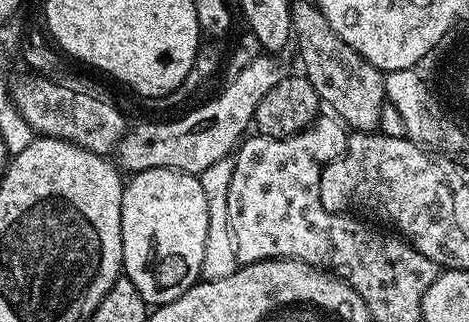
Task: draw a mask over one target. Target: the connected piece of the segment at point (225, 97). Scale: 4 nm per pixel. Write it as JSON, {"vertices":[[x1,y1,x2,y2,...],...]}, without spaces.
{"vertices":[[261,55,245,71,241,71,236,77,230,78,227,86,220,91,219,97,211,97,204,105,199,105,196,109,188,111,184,117,179,117,176,121,147,121,144,125,132,128,123,138,117,150,117,165,120,170,134,175,146,169,176,169,182,173,194,173,198,175,205,171,205,167,210,167,217,163,217,159,231,157,233,150,244,140,245,134,252,128,257,103,273,91,273,87,285,75,285,69,279,66,280,58,275,55]]}

